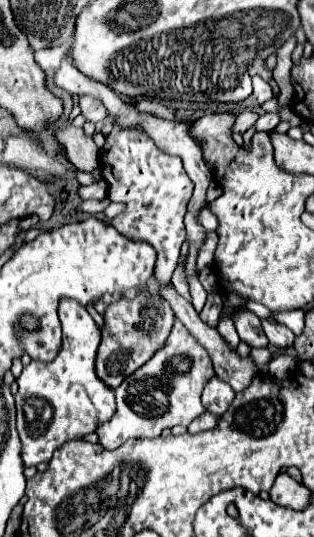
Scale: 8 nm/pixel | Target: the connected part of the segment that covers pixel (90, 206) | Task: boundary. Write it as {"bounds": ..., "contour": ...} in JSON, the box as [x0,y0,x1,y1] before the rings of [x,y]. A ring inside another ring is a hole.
{"bounds":[79,199,109,215],"contour":[[[103,199],[103,201],[83,201],[79,205],[79,211],[87,213],[87,215],[95,215],[95,213],[101,213],[107,205],[109,205],[109,199]]]}

